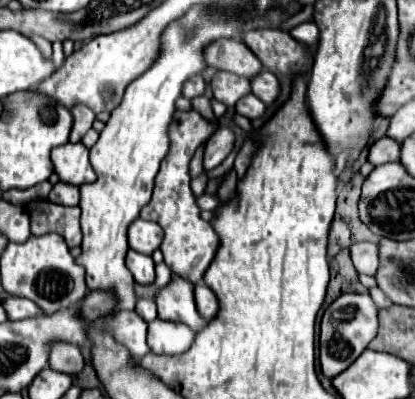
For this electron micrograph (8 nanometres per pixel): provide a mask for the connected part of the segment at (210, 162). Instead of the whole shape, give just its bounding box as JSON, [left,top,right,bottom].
[203,125,235,171]

